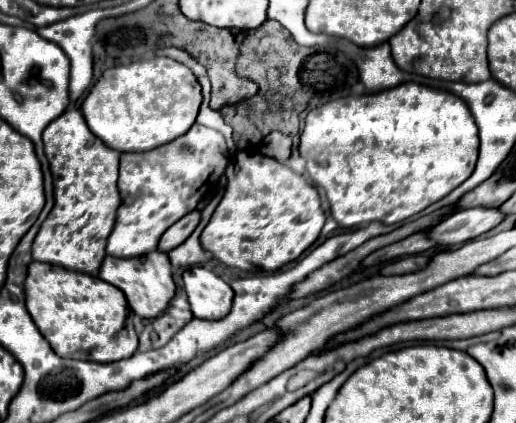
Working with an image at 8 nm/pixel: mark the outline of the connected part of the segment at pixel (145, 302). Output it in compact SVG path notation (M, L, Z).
M152 251L146 253L144 257L128 257L128 259L108 255L100 267L100 279L118 287L126 295L132 313L142 319L158 317L166 309L168 301L174 297L176 291L176 285L172 281L172 265L168 261L168 255L162 251Z

